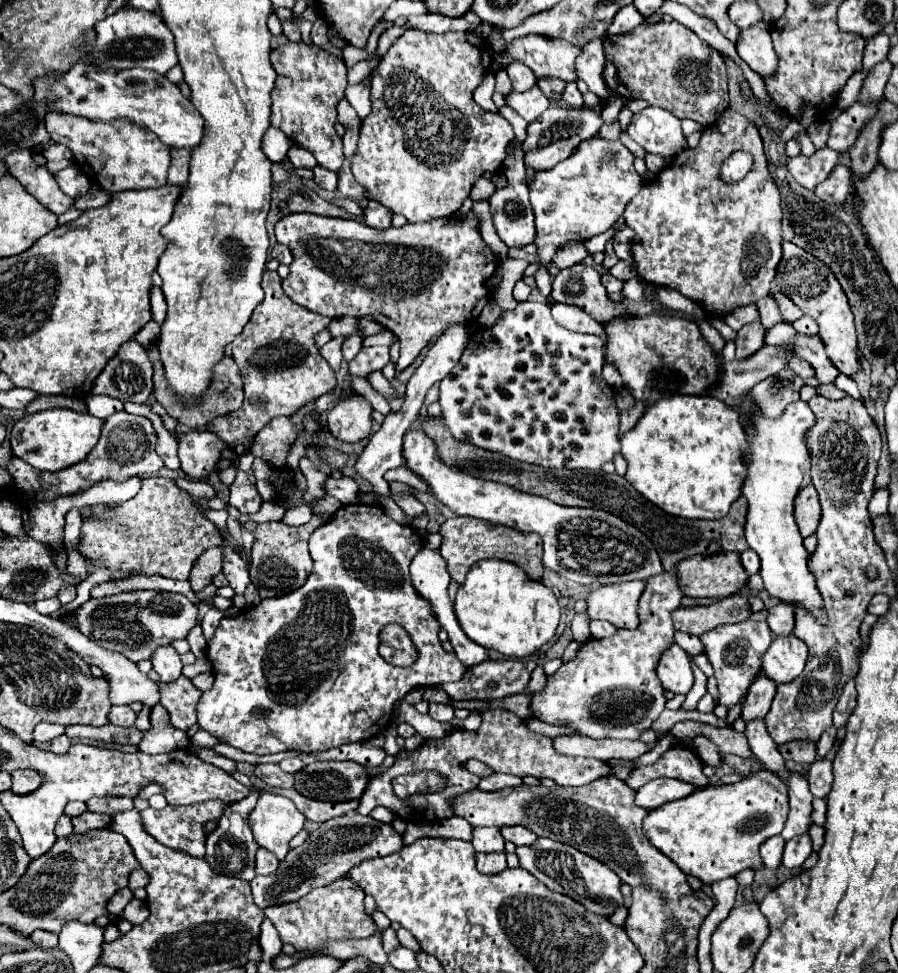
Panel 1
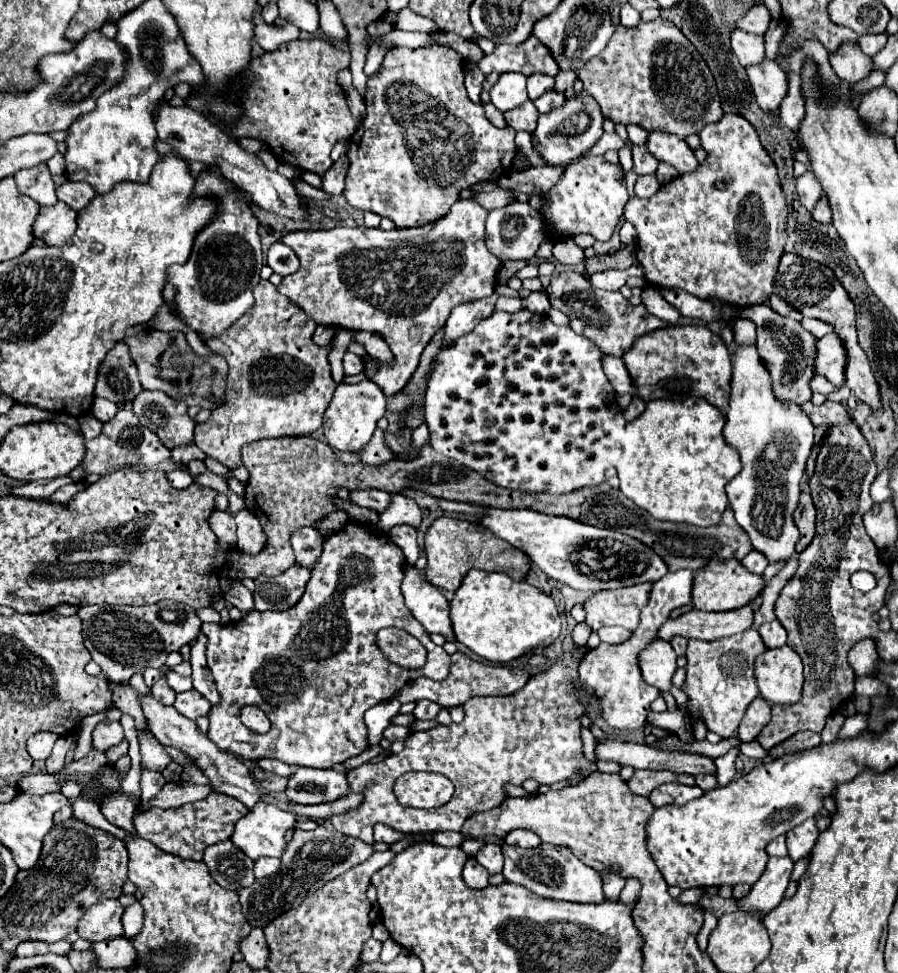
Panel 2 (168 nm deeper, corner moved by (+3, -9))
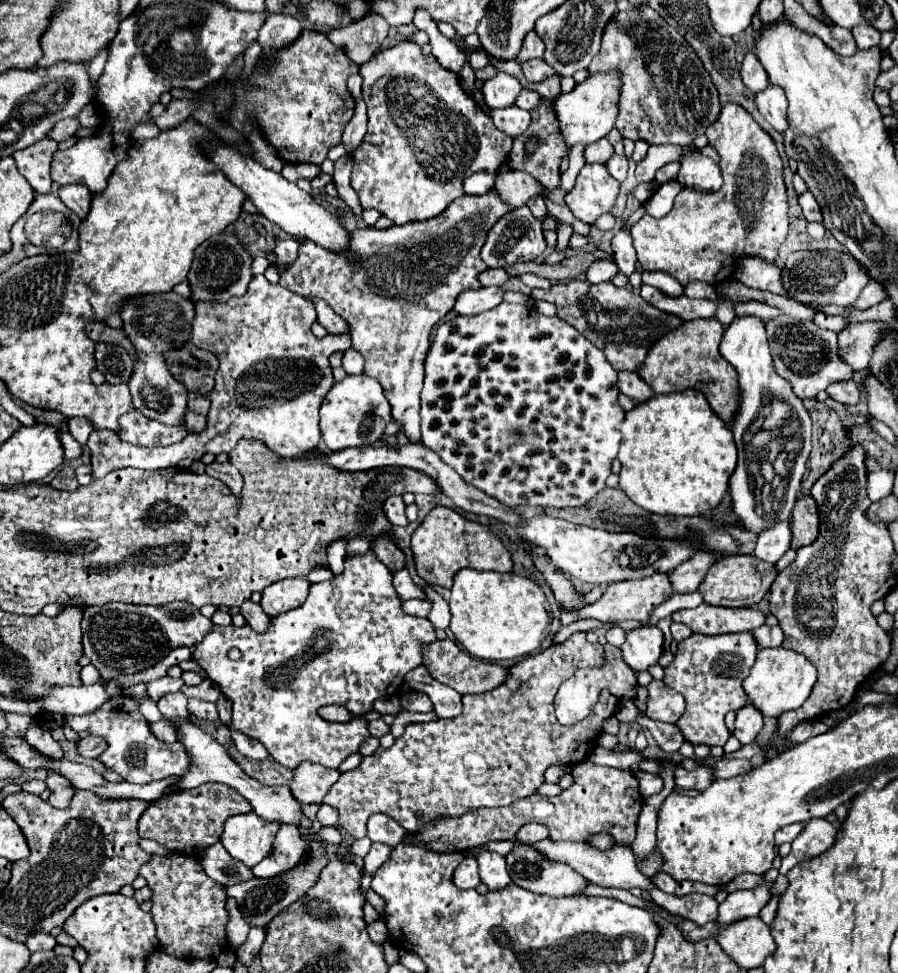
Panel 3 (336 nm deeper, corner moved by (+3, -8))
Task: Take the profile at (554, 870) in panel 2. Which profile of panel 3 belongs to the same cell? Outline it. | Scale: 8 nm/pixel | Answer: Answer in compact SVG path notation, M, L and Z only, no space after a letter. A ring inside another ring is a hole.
M515 847L507 855L509 877L515 885L551 897L569 897L581 893L589 881L565 863L555 863L531 847Z

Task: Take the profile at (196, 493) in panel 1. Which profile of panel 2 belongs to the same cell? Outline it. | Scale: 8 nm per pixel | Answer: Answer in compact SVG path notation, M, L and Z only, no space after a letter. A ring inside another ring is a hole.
M176 470L167 475L171 486L175 489L185 489L193 483L193 479L189 473Z

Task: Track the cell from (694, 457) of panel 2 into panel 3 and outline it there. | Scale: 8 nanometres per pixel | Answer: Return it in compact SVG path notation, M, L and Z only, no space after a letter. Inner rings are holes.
M687 389L685 393L653 395L641 405L637 403L631 411L627 411L621 433L623 439L619 445L619 461L623 467L619 473L619 485L633 503L659 515L705 515L721 503L729 477L735 471L737 449L731 429L711 411L709 401L701 391Z

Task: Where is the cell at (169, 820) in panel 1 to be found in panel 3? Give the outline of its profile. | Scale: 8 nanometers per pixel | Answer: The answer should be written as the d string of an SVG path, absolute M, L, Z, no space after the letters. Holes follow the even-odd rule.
M205 783L195 789L179 789L155 799L139 819L139 837L153 839L179 855L201 855L209 845L217 843L223 831L223 823L231 815L249 813L251 803L225 787L223 783Z

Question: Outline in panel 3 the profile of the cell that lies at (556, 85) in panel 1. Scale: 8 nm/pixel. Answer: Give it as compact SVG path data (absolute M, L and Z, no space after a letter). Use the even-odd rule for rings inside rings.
M529 59L529 61L521 63L521 69L523 69L527 81L531 81L531 83L539 83L539 81L545 81L555 75L553 67L549 67L549 63L545 63L543 59Z

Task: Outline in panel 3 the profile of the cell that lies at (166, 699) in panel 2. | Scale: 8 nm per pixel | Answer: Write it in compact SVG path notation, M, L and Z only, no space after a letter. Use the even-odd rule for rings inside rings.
M169 693L165 697L159 699L159 711L163 713L163 717L189 717L187 711L187 697L183 693Z

